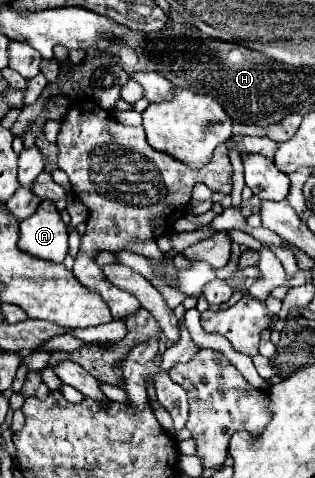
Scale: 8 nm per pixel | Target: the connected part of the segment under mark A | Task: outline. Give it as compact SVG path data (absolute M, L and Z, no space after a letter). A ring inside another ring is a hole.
M41 201L37 211L19 223L21 237L17 247L37 259L63 263L67 257L67 227L53 203Z

